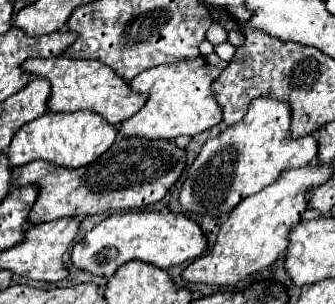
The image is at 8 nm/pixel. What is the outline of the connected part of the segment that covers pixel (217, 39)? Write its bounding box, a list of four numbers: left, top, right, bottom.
[206,23,228,45]

